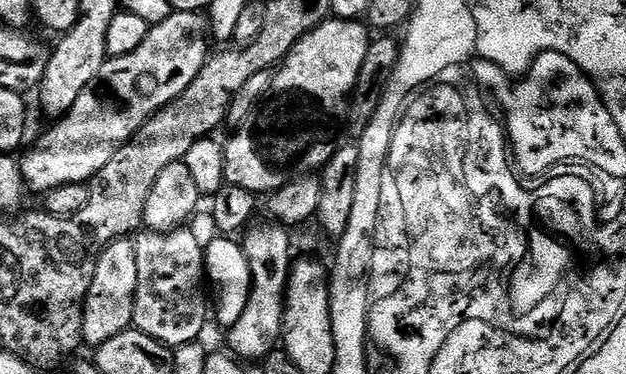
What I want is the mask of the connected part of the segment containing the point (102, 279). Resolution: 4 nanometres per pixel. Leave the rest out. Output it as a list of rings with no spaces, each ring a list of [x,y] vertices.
[[[133,238],[114,239],[98,258],[96,273],[88,289],[86,306],[82,308],[82,342],[90,349],[112,341],[120,333],[131,330],[134,322],[134,298],[137,291],[137,245]]]

